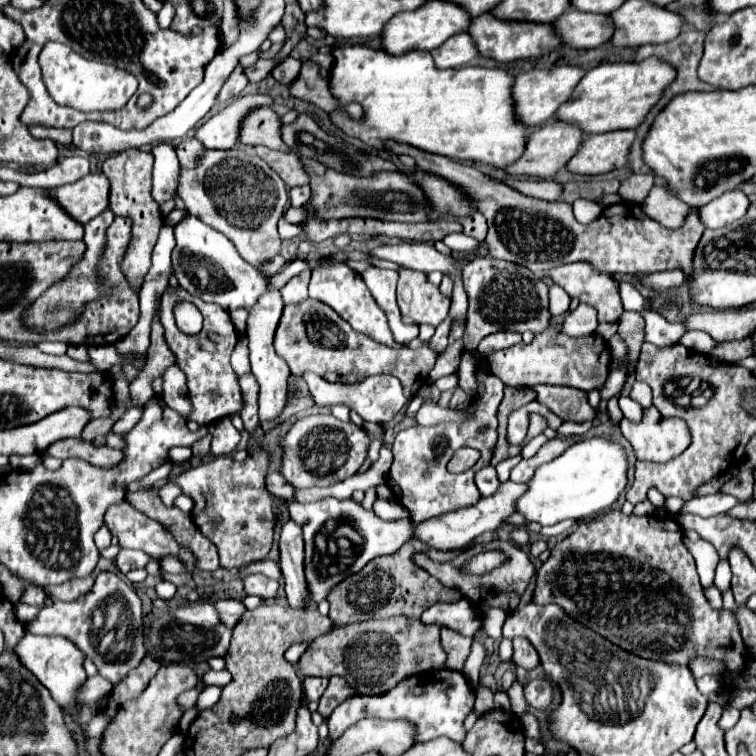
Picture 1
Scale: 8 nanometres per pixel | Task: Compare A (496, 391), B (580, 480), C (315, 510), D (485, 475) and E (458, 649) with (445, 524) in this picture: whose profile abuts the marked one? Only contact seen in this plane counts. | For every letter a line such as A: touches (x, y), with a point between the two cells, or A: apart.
A: touches (446, 512)
B: touches (519, 495)
C: touches (411, 530)
D: touches (493, 493)
E: apart

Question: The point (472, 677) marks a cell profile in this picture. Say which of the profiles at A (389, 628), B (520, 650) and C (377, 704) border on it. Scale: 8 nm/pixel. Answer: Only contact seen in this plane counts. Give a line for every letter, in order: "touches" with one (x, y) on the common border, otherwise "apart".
A: apart
B: apart
C: touches (467, 681)

